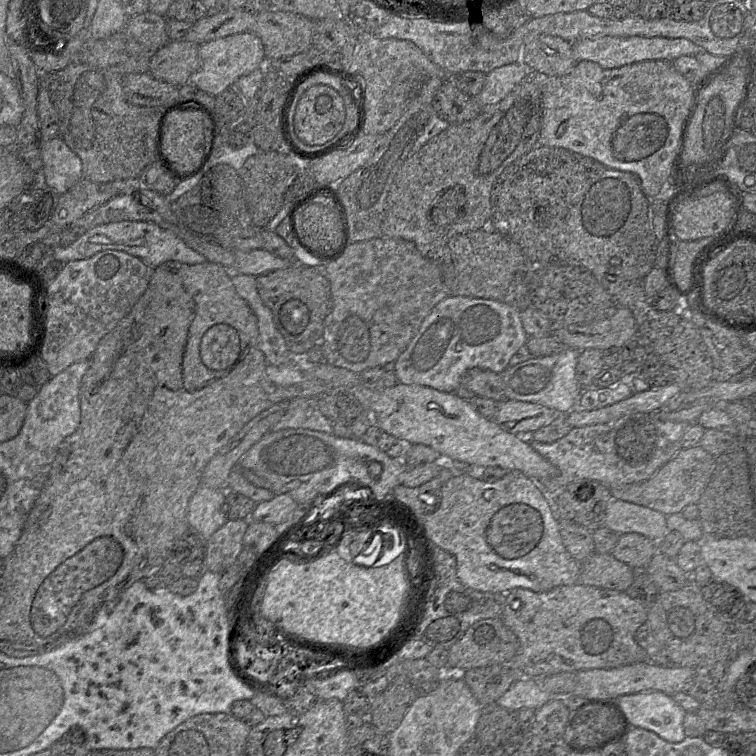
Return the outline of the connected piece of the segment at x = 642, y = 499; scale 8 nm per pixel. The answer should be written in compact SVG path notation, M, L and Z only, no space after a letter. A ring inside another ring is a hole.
M700 445L681 449L648 480L621 488L610 488L612 498L648 507L670 516L681 512L688 505L698 503L714 469L715 457Z

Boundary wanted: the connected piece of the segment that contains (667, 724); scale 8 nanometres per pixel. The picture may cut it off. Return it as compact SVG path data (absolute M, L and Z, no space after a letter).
M656 690L621 695L614 699L625 717L627 728L644 728L667 742L685 738L683 719L686 711L671 696Z

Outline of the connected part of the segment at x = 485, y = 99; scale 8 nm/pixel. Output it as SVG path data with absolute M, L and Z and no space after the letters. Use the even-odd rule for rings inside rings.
M522 62L495 68L486 74L481 92L473 97L481 106L496 104L531 75L534 75L534 73L531 73Z

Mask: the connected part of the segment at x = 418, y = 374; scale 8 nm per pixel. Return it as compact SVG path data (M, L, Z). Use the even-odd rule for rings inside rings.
M447 296L422 321L418 332L394 362L394 373L398 383L423 385L453 393L460 386L463 374L471 368L486 369L497 374L503 372L509 366L511 357L525 345L527 339L520 311L516 308L492 299Z

